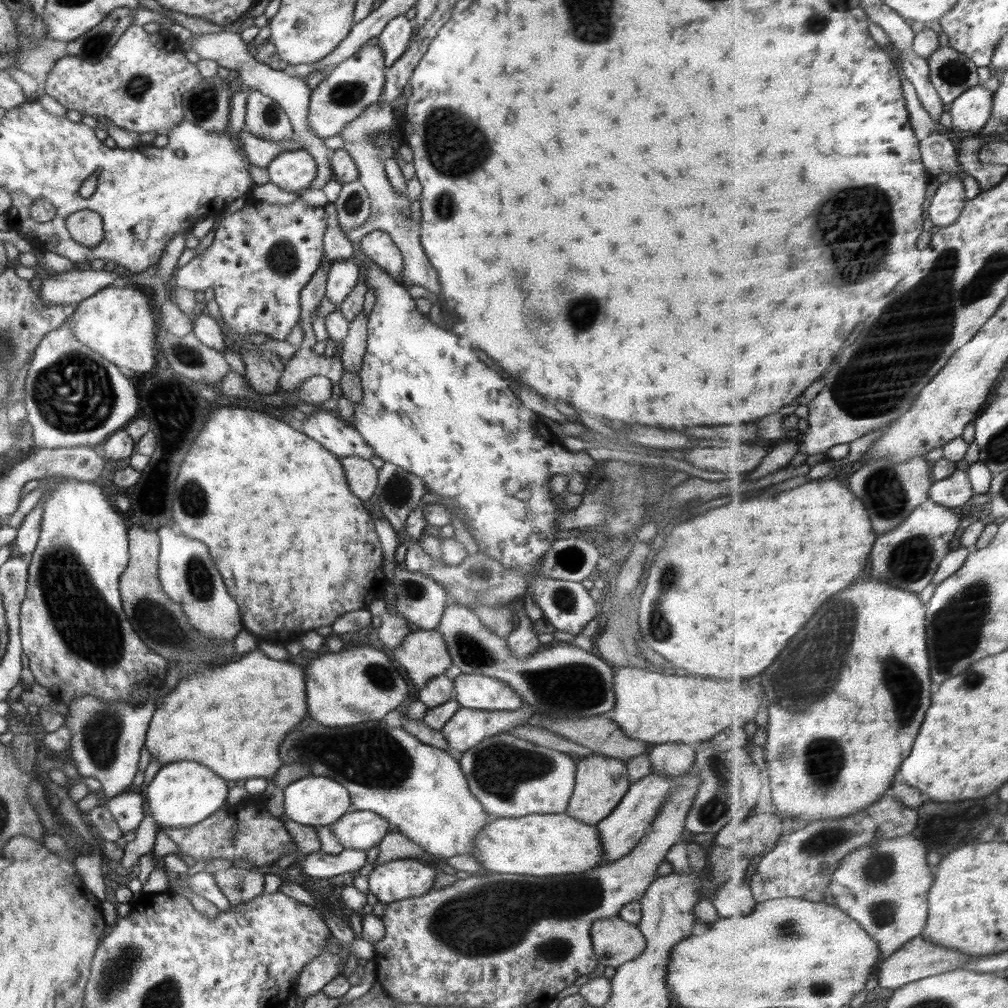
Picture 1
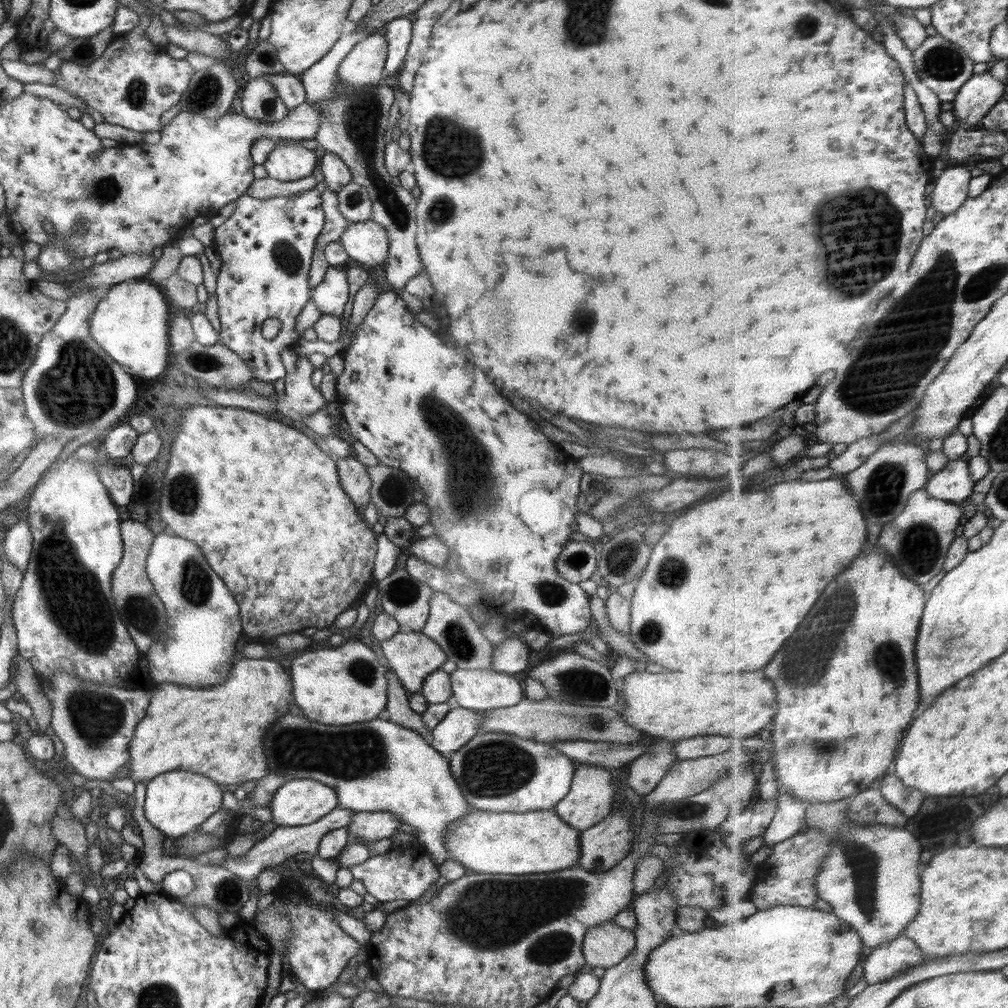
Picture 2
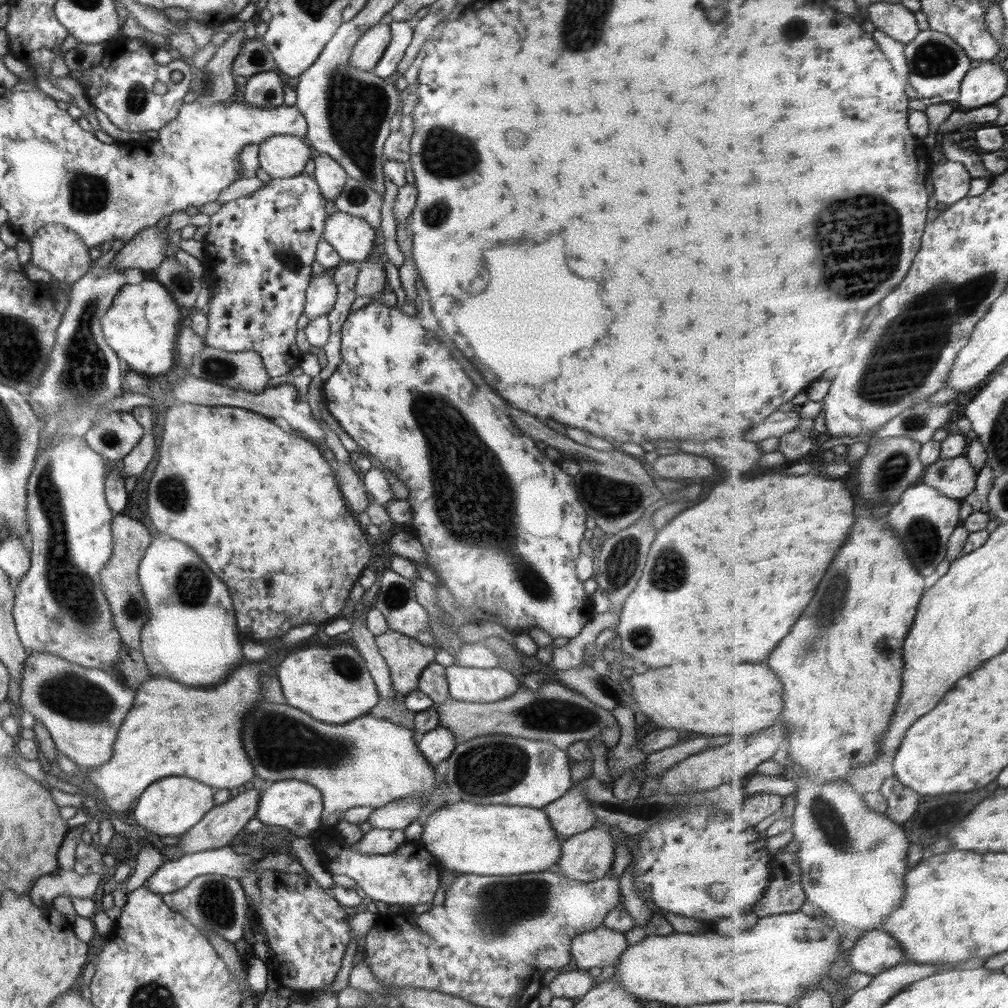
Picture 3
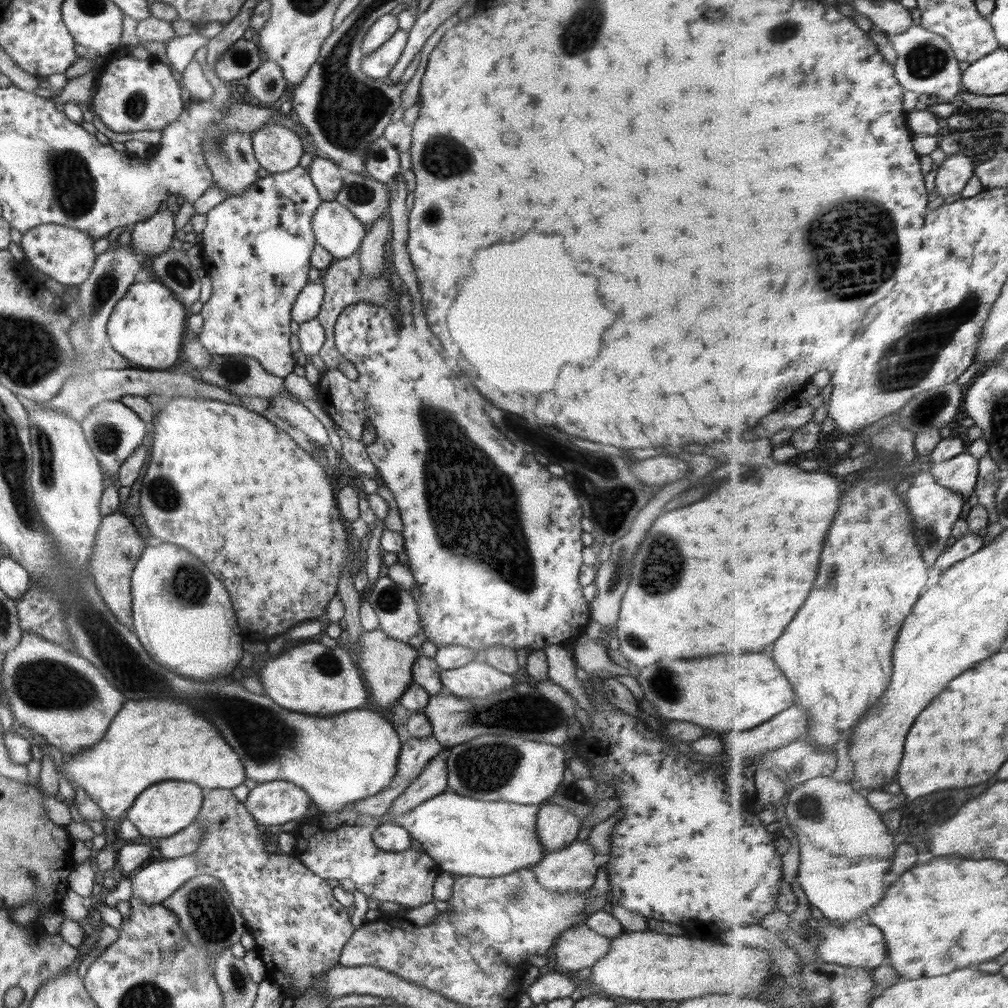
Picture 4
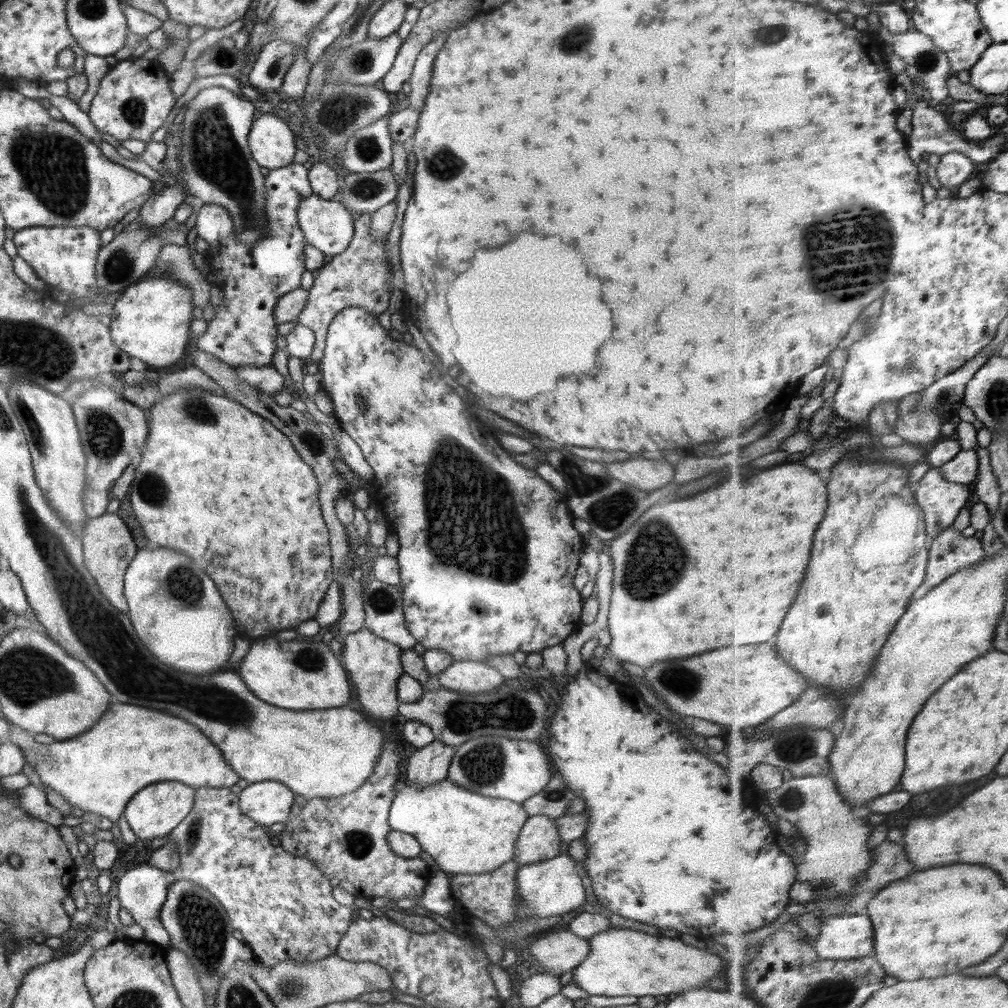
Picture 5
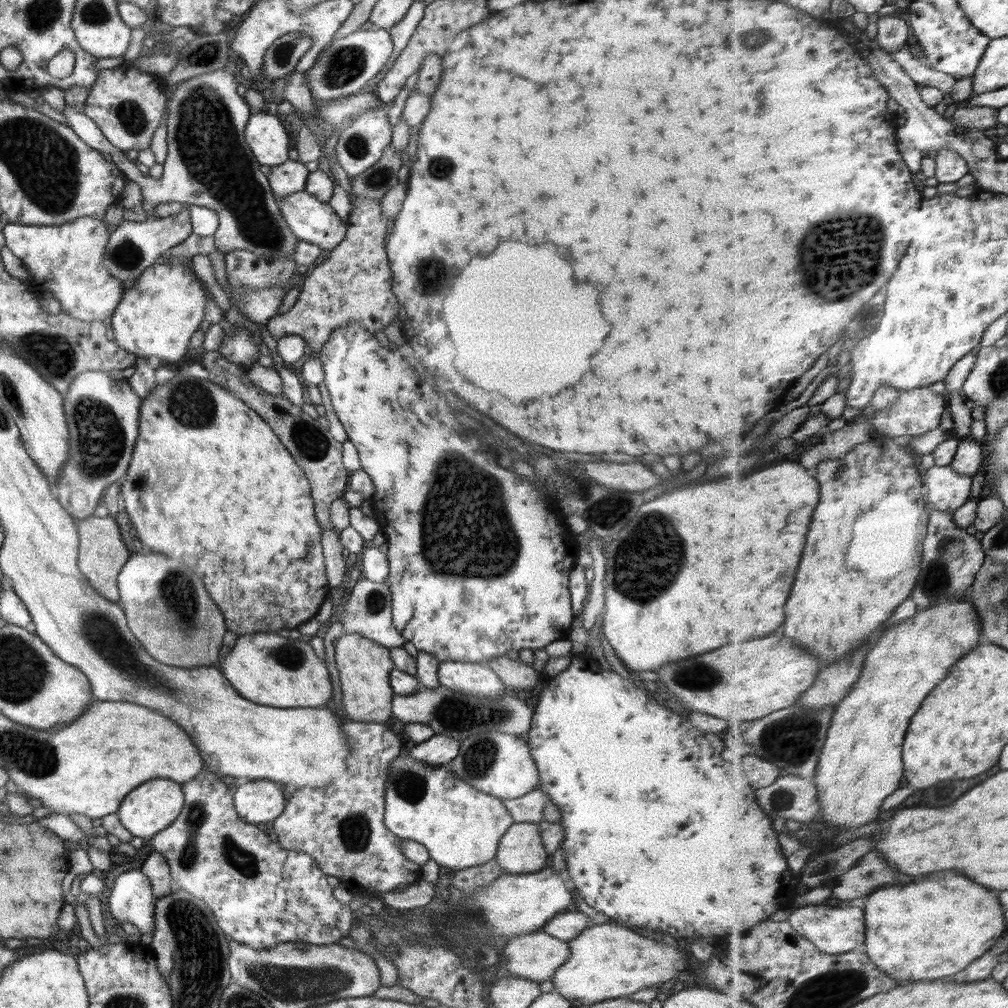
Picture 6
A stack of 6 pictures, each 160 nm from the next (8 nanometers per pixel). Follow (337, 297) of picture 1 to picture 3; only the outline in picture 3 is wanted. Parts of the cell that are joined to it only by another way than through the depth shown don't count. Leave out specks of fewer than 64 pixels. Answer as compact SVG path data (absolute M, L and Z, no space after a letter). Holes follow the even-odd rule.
M328 273L312 276L305 292L305 309L303 314L309 320L324 316L332 310L337 299L337 288Z

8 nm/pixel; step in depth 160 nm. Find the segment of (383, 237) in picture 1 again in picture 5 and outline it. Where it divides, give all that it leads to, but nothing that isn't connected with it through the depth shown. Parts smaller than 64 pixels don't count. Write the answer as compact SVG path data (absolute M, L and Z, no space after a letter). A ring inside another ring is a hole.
M313 192L300 202L297 217L307 244L324 254L340 254L352 240L355 214L333 198L326 200Z

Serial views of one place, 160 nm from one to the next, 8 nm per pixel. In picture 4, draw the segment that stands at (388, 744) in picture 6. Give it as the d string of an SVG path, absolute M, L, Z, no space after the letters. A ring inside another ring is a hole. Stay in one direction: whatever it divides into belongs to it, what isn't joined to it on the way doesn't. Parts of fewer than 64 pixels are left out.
M354 803L347 804L344 809L336 813L318 814L308 825L298 826L292 833L297 839L297 845L294 850L295 856L300 859L304 866L308 867L314 874L323 879L344 880L350 878L356 885L357 890L365 894L368 900L375 898L383 902L396 902L403 907L403 910L418 908L422 904L433 900L433 884L436 877L442 872L441 868L424 851L421 853L412 848L404 852L386 852L380 850L373 841L372 832L382 822L378 817L364 815L354 811Z

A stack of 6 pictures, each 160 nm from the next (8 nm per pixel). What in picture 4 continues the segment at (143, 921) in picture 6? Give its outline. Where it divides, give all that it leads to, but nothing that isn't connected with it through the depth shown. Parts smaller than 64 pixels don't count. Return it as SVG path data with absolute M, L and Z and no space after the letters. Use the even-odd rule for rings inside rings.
M196 855L179 856L162 861L147 861L132 879L133 896L142 902L161 904L179 886L199 875Z

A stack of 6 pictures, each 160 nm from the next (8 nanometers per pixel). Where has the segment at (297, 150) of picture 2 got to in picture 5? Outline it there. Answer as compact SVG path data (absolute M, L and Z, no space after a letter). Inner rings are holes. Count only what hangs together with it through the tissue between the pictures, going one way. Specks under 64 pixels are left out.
M262 114L254 120L248 135L248 144L253 159L264 168L282 168L294 160L296 145L282 116Z

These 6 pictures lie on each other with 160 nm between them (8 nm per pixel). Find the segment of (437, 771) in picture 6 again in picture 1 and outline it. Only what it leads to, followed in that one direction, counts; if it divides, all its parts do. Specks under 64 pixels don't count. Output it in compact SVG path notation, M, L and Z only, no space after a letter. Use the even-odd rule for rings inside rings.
M566 813L532 814L518 818L493 818L476 835L473 854L486 870L500 874L560 876L588 872L603 862L603 844L595 825L577 821Z

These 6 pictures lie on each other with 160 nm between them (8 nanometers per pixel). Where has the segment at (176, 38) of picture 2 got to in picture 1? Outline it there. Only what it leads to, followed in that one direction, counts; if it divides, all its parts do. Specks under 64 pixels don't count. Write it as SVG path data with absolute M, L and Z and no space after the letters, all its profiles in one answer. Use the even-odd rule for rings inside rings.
M222 31L214 34L201 34L200 36L193 36L194 42L192 43L191 50L200 56L200 59L207 59L217 62L222 72L236 70L238 71L238 83L248 87L249 90L258 90L262 94L269 96L275 100L284 113L288 116L293 128L294 137L301 144L301 148L309 152L314 160L317 162L317 175L314 181L310 183L308 189L323 189L328 182L334 180L331 155L332 151L324 144L324 139L318 138L310 128L308 123L308 109L309 100L311 97L310 88L307 86L306 81L300 78L292 77L284 71L273 70L270 66L256 62L253 54L249 53L246 43L242 40L240 32Z

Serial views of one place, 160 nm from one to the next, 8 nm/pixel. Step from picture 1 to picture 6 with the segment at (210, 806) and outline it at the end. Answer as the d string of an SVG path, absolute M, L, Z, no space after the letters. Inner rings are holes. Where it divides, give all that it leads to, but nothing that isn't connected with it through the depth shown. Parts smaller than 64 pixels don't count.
M162 778L151 779L137 786L122 799L117 816L122 826L125 826L133 836L150 839L176 820L182 813L184 801L182 787L176 781Z

